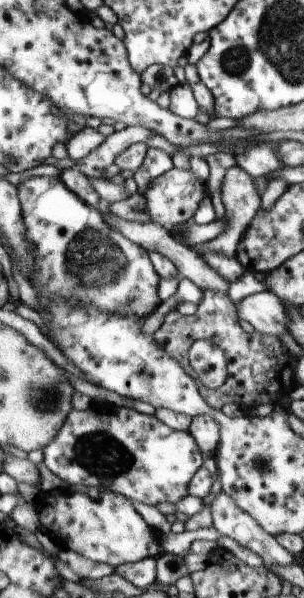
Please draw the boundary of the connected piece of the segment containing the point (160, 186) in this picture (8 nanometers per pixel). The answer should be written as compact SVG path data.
M176 167L164 176L152 182L152 188L147 193L140 193L147 200L147 209L155 223L165 226L179 226L194 221L206 197L210 196L207 181L197 180L197 174L190 169Z

